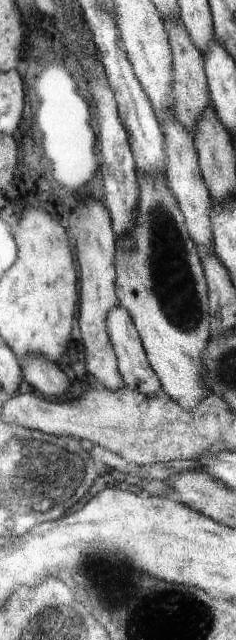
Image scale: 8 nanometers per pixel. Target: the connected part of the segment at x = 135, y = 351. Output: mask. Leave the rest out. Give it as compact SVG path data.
M116 306L107 317L107 330L118 356L119 373L130 390L153 395L163 389L159 375L148 362L138 328L126 307Z

